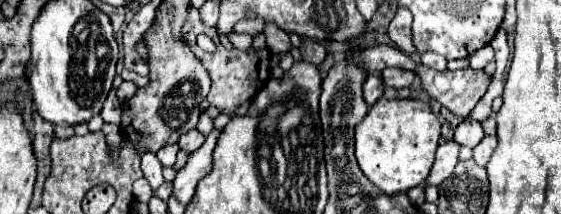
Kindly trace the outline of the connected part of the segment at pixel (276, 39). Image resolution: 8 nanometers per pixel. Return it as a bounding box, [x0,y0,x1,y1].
[264,23,290,53]

